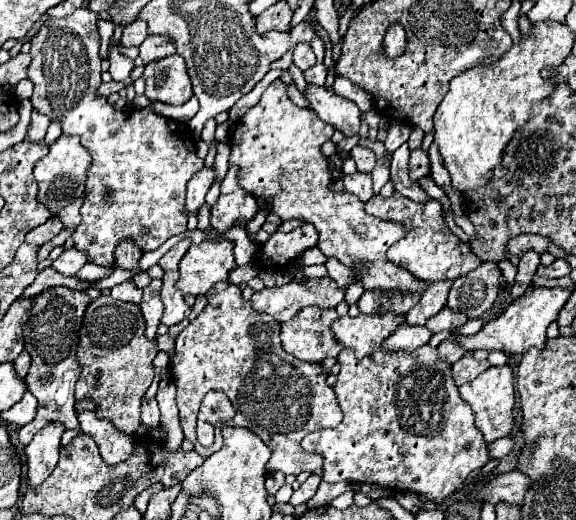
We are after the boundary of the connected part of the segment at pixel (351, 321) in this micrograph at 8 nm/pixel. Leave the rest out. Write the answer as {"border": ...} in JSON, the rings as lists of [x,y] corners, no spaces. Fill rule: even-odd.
{"border":[[[375,313],[375,315],[363,315],[357,317],[339,317],[333,323],[333,333],[339,339],[339,343],[347,349],[353,349],[355,355],[361,359],[363,355],[369,355],[371,351],[379,349],[383,339],[395,331],[395,327],[405,323],[405,315],[395,313]]]}

